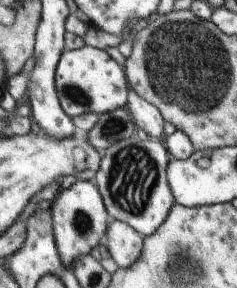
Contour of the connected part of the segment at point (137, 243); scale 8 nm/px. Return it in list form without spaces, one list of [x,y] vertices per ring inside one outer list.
[[[120,220],[113,221],[107,229],[107,248],[119,268],[127,268],[142,256],[145,237],[134,226]]]

